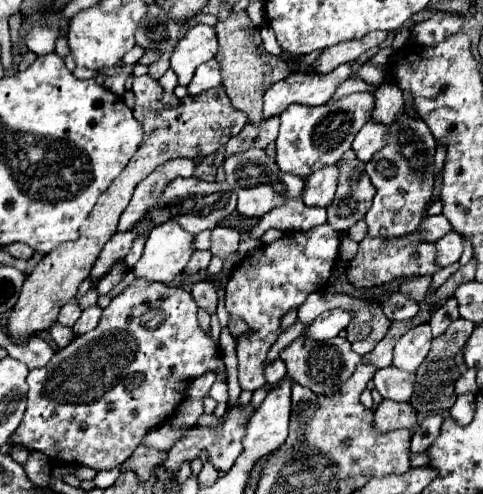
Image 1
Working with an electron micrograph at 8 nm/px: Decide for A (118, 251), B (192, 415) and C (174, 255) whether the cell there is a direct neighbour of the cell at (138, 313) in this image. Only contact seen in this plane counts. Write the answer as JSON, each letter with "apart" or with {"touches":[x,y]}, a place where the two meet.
{"A":"apart","B":{"touches":[176,409]},"C":{"touches":[152,281]}}

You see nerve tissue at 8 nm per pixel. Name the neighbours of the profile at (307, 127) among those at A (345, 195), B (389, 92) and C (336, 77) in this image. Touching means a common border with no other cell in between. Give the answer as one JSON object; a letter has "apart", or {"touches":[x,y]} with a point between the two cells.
{"A":{"touches":[342,155]},"B":{"touches":[376,105]},"C":{"touches":[301,104]}}

